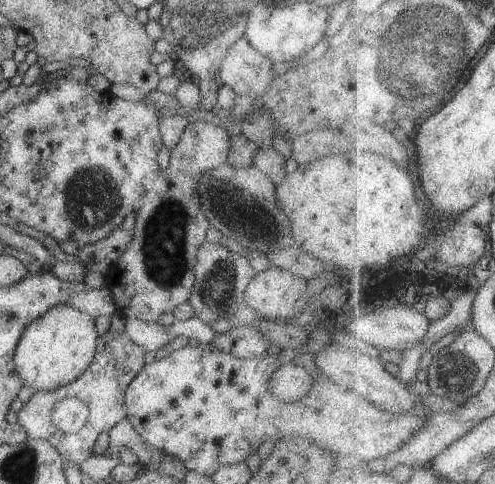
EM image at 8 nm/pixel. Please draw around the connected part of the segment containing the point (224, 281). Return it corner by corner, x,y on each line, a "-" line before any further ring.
204,241
196,253
194,288
188,301
193,306
196,317
207,326
220,318
231,317
244,304
245,288
256,274
247,257
234,253
219,243

